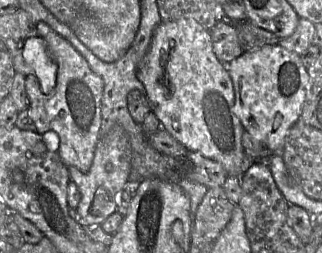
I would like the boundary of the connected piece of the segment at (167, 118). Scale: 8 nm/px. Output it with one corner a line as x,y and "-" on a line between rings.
190,18
162,21
155,29
152,42
137,66
137,77
144,85
151,110
160,121
160,127
170,133
188,150
219,162
228,175
240,177
254,160
247,160
242,143
245,132
233,111
235,92
226,64
216,56
210,30

